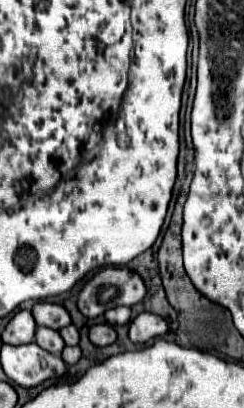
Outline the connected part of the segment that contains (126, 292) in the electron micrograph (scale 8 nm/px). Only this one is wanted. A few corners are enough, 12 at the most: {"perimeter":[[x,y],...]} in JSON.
{"perimeter":[[107,266],[79,292],[77,306],[95,318],[133,306],[147,294],[127,266]]}

